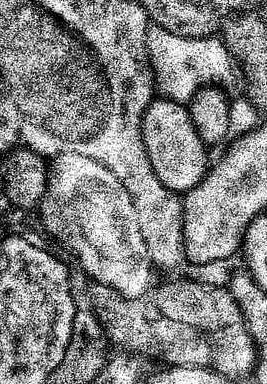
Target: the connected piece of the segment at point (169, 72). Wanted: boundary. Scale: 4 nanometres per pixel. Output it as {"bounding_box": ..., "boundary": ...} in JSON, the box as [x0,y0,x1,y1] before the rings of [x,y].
{"bounding_box":[150,32,232,103],"boundary":[[[154,32],[150,38],[150,58],[154,61],[153,77],[156,86],[166,98],[174,94],[171,102],[189,103],[203,93],[213,82],[230,74],[232,59],[221,37],[180,38],[175,34]]]}

